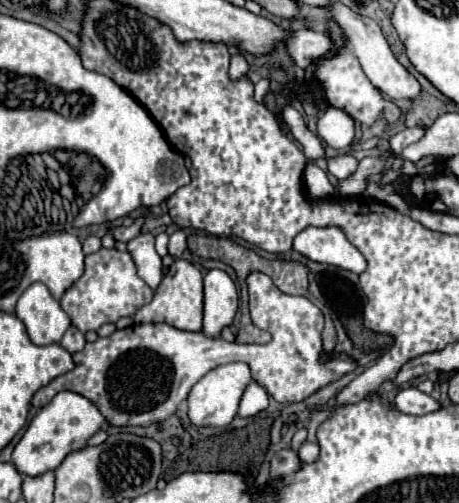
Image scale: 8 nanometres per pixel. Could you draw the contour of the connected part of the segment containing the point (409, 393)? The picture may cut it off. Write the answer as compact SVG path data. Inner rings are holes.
M407 387L395 397L395 407L407 415L425 415L441 409L441 403L427 393L421 393L417 387Z

